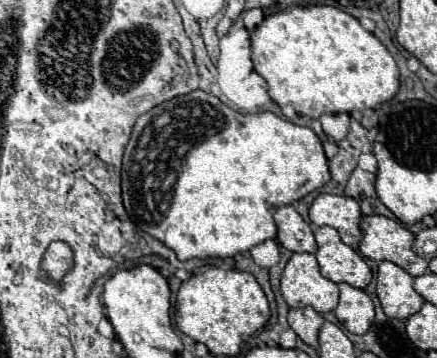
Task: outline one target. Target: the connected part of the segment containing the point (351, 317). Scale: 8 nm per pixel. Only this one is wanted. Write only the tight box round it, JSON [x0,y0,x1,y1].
[335,284,375,334]

